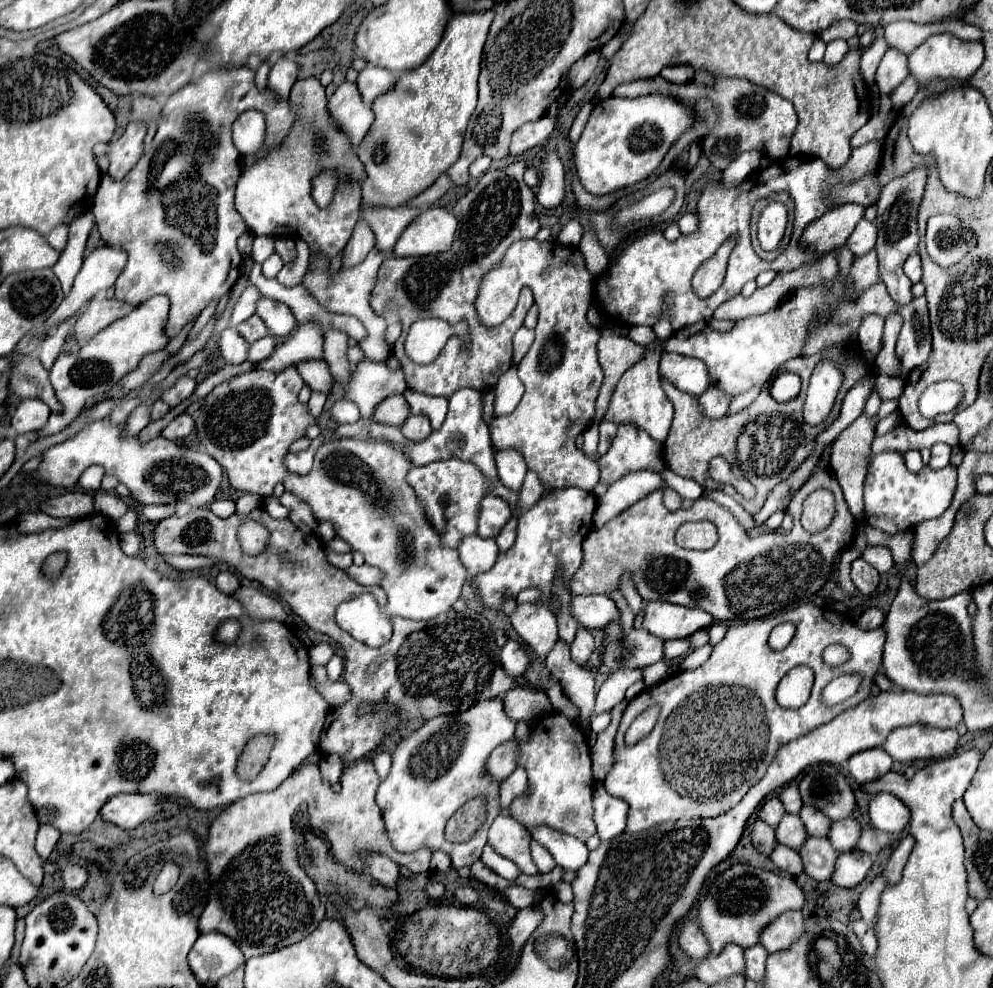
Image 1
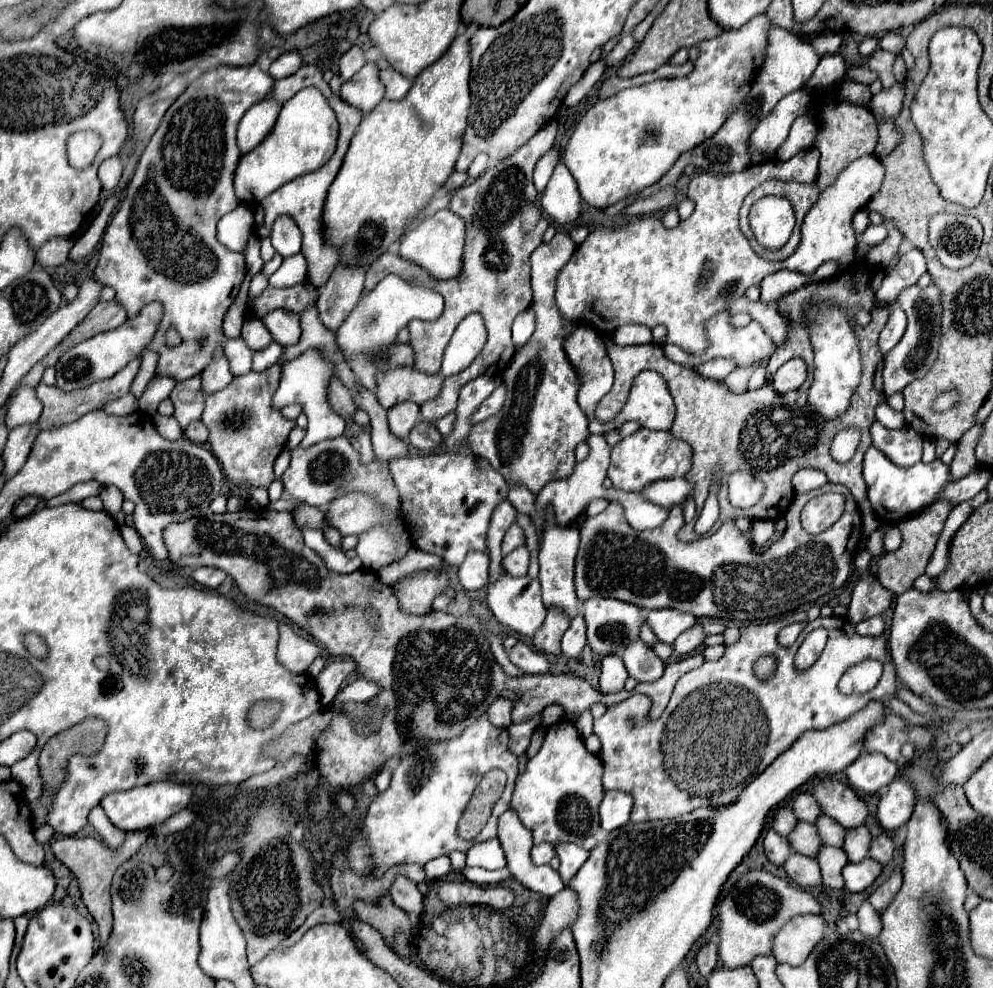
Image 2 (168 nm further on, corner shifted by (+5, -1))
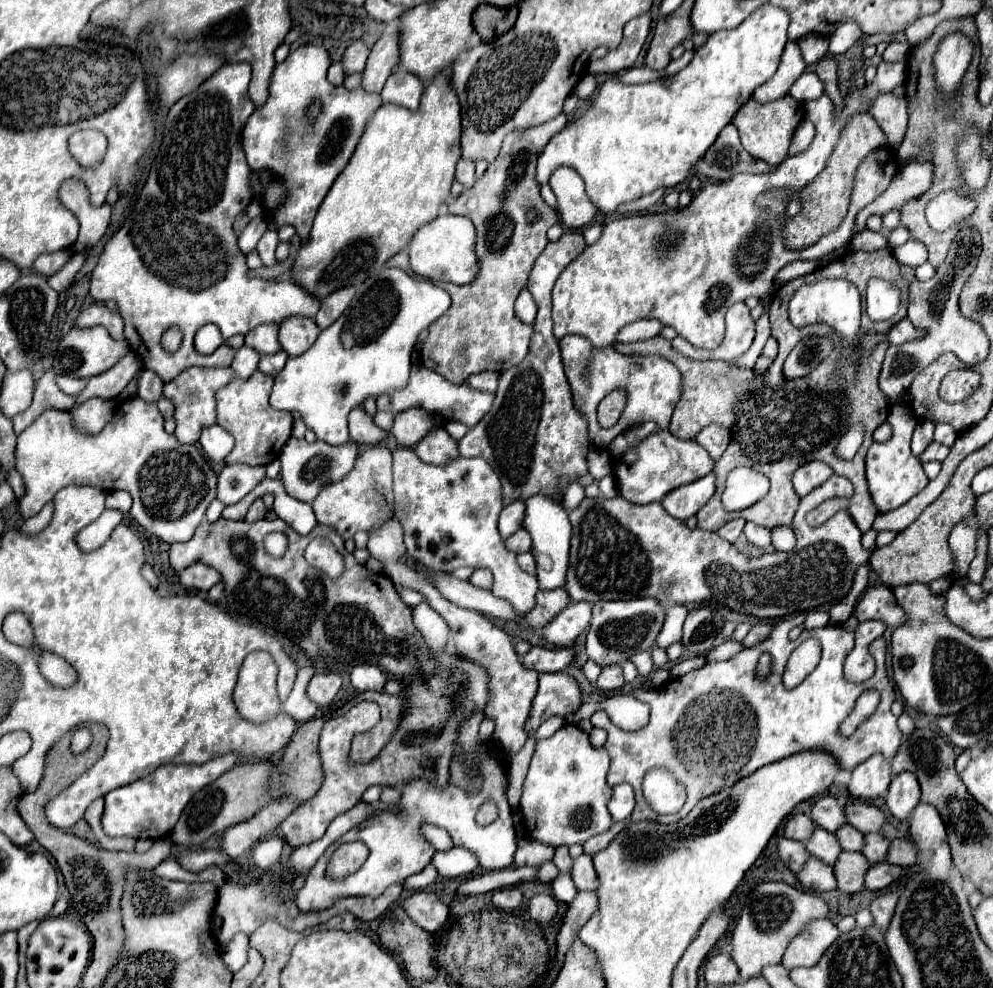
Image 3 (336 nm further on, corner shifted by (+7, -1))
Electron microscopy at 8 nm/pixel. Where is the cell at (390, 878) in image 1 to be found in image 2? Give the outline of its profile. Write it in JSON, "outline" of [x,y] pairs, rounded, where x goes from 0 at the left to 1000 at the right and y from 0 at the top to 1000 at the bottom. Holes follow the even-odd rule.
{"outline":[[[400,889],[396,891],[396,897],[392,901],[392,907],[396,909],[396,913],[406,919],[410,925],[414,925],[416,929],[420,929],[424,925],[424,913],[426,907],[420,901],[418,893],[412,893],[412,889]]]}

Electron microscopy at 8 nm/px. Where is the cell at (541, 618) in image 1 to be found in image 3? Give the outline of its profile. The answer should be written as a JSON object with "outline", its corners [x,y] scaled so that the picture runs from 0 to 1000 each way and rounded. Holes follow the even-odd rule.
{"outline":[[[400,453],[396,457],[396,498],[398,524],[406,534],[412,565],[418,565],[428,573],[444,579],[456,579],[462,573],[492,575],[498,583],[494,599],[501,605],[513,607],[525,623],[529,623],[539,613],[539,599],[543,597],[541,585],[527,579],[519,567],[519,561],[509,555],[509,549],[501,536],[503,516],[507,514],[505,488],[503,482],[494,476],[494,472],[486,468],[486,464],[460,464],[448,472],[436,472],[424,468],[414,453]]]}

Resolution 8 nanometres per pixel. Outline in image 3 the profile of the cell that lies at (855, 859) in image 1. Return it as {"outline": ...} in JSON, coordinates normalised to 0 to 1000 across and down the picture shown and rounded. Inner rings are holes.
{"outline":[[[885,872],[885,874],[875,879],[873,889],[871,889],[871,899],[873,901],[891,901],[893,897],[903,893],[911,885],[913,885],[913,879],[909,879],[909,877],[899,877],[899,874],[893,874],[893,872]]]}

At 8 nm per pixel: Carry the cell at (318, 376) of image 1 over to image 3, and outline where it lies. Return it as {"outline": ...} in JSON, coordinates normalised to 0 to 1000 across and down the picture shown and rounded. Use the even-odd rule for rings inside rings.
{"outline":[[[358,413],[351,419],[351,437],[355,447],[362,447],[362,449],[382,449],[384,445],[390,443],[390,437],[378,431],[376,423],[364,413]]]}

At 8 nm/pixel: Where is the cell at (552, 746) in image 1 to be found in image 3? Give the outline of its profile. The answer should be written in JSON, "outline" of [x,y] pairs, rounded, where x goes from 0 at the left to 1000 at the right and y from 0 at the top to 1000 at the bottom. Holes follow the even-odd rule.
{"outline":[[[569,733],[557,745],[541,749],[525,806],[525,824],[535,848],[561,858],[565,854],[587,854],[591,848],[611,842],[617,836],[611,820],[615,808],[615,798],[609,791],[611,779],[611,759],[597,757],[591,741],[579,733]]]}

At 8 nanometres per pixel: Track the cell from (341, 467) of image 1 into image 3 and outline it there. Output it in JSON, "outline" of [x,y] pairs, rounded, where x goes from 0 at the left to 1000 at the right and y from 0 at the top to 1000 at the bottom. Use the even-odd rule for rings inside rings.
{"outline":[[[293,443],[287,449],[287,453],[281,462],[283,484],[285,484],[285,490],[287,490],[287,496],[303,508],[315,508],[317,502],[323,498],[323,494],[327,490],[341,488],[349,478],[353,478],[360,460],[362,460],[362,455],[360,455],[358,447],[343,449],[343,451],[333,451],[333,449],[327,449],[327,447],[321,447],[321,445],[317,449],[311,449],[309,445]]]}

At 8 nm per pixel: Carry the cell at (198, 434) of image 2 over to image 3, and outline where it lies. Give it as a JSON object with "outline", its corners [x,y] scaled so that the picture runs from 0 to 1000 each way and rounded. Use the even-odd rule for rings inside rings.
{"outline":[[[210,431],[202,437],[200,449],[204,451],[206,460],[215,468],[225,468],[227,462],[235,455],[237,445],[233,443],[231,437],[227,437],[223,431]]]}

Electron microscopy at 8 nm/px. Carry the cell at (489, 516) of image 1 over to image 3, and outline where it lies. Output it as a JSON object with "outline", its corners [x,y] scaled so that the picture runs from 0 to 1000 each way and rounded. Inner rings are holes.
{"outline":[[[519,506],[513,512],[509,512],[505,516],[503,522],[503,538],[507,545],[513,545],[519,536],[523,536],[527,532],[527,508]]]}

